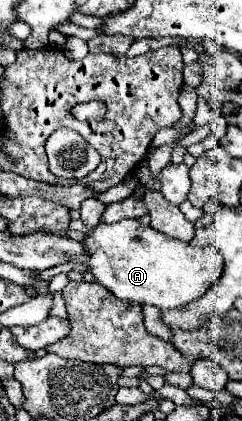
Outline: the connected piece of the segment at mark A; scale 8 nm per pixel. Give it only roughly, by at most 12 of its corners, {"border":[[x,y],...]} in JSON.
{"border":[[138,219],[82,239],[118,299],[174,309],[216,285],[222,255]]}

